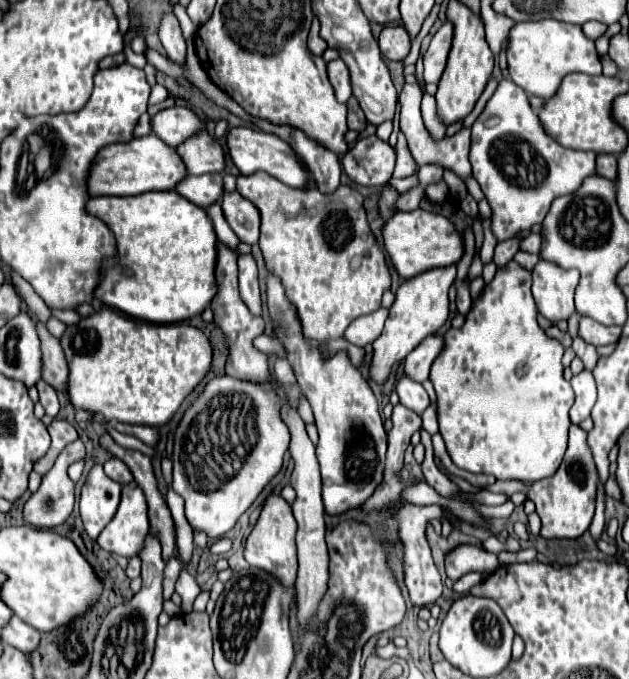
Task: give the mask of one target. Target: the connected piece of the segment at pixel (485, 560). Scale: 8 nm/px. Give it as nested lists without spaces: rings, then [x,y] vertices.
[[[457,545],[445,555],[445,571],[447,577],[453,581],[471,571],[493,573],[497,567],[499,567],[497,555],[475,545]]]

